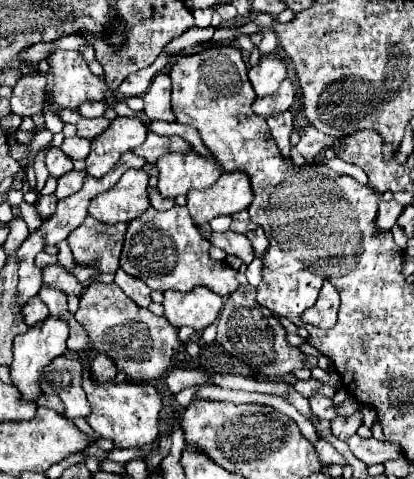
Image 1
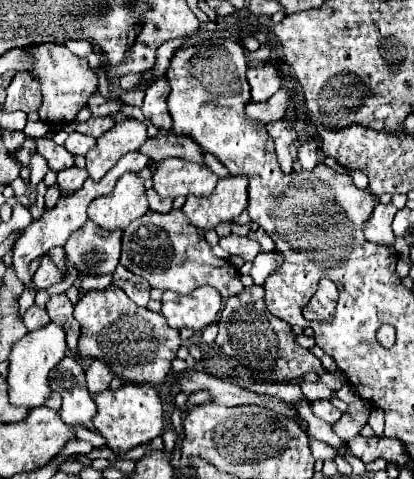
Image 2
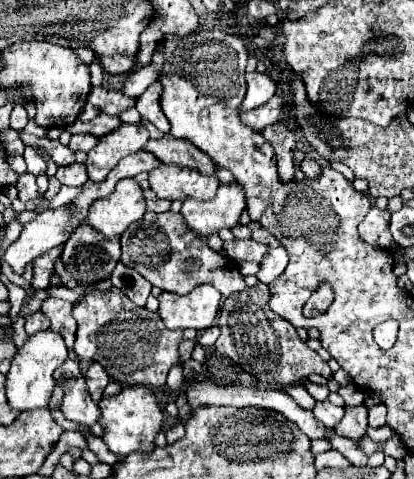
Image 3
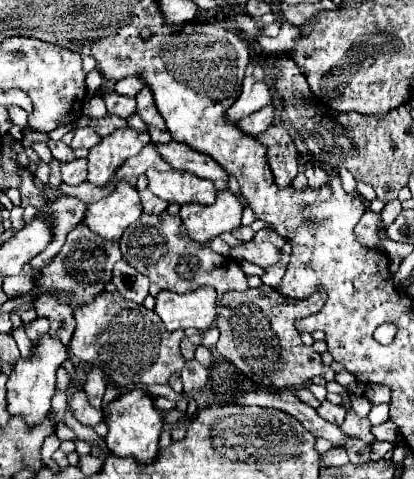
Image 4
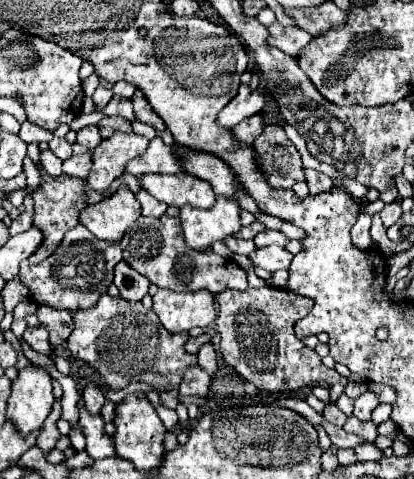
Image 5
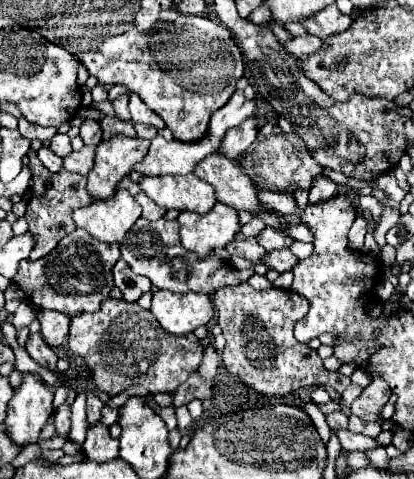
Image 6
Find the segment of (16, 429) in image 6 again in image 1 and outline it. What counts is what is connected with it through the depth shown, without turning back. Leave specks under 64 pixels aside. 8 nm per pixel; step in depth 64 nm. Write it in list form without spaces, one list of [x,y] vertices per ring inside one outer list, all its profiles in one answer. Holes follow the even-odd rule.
[[[50,316],[48,320],[44,320],[40,324],[34,324],[22,336],[16,336],[16,340],[14,340],[14,362],[10,366],[10,374],[12,374],[12,384],[20,390],[24,400],[36,400],[38,396],[42,396],[42,390],[38,384],[42,370],[54,358],[58,358],[66,352],[66,340],[68,340],[68,322],[54,318],[54,316]]]

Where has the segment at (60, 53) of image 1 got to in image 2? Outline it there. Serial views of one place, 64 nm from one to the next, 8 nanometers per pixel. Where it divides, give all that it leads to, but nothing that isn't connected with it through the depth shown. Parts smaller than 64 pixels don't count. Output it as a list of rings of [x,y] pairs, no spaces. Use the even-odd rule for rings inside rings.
[[[40,44],[32,48],[32,54],[36,58],[34,76],[42,86],[42,106],[38,110],[40,120],[46,124],[70,124],[88,102],[88,96],[98,90],[98,76],[92,72],[84,58],[72,54],[66,46]]]

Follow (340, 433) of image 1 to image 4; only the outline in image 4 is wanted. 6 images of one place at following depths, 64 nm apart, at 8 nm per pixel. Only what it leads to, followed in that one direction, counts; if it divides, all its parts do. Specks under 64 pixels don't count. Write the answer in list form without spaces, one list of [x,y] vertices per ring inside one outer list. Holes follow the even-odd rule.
[[[348,410],[344,422],[340,424],[340,430],[342,430],[346,436],[360,438],[360,440],[364,440],[364,442],[368,442],[368,444],[374,442],[374,436],[372,436],[370,428],[372,428],[370,420],[368,420],[368,418],[360,418],[354,410]]]

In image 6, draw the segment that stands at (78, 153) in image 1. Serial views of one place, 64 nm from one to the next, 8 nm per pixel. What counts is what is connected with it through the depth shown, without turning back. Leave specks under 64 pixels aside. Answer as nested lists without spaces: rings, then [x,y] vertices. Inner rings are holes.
[[[84,120],[80,126],[80,138],[86,146],[98,146],[102,142],[102,130],[98,120]]]

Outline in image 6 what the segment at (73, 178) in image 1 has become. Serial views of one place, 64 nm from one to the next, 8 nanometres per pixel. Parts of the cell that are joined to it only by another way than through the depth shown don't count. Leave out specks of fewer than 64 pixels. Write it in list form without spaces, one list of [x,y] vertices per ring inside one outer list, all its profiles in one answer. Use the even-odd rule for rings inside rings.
[[[84,146],[80,152],[72,152],[64,158],[64,168],[68,172],[78,172],[78,174],[88,174],[94,164],[94,146]]]

